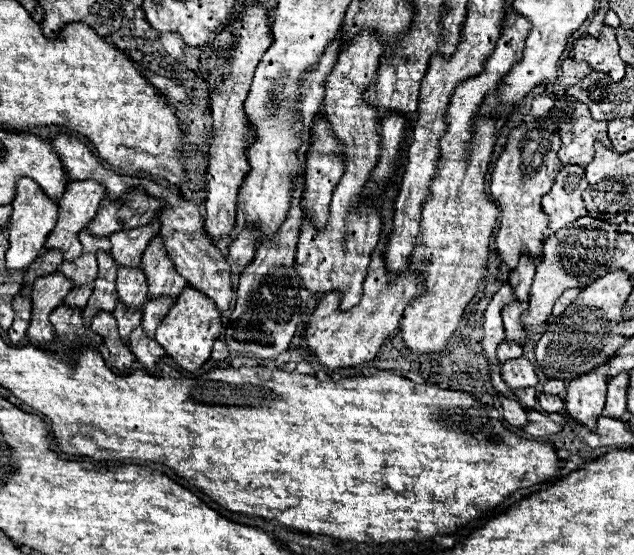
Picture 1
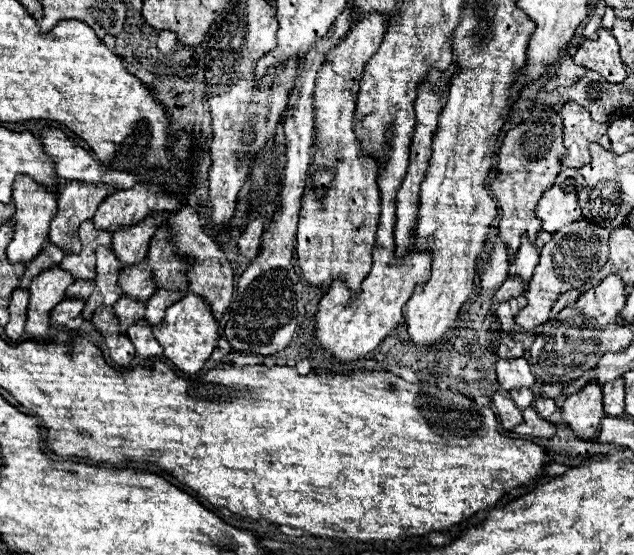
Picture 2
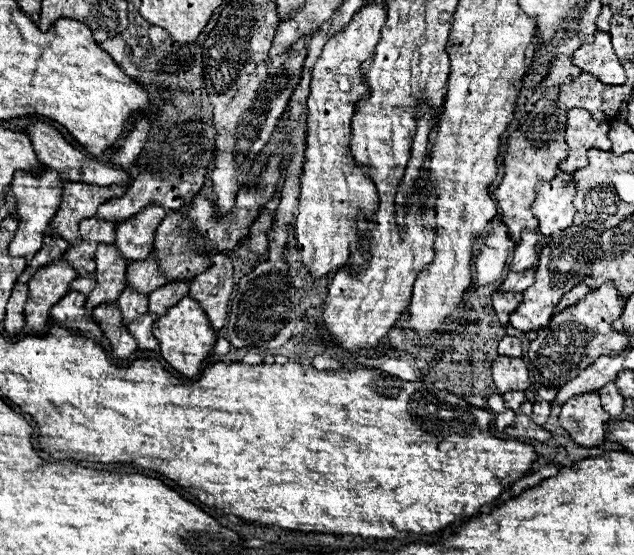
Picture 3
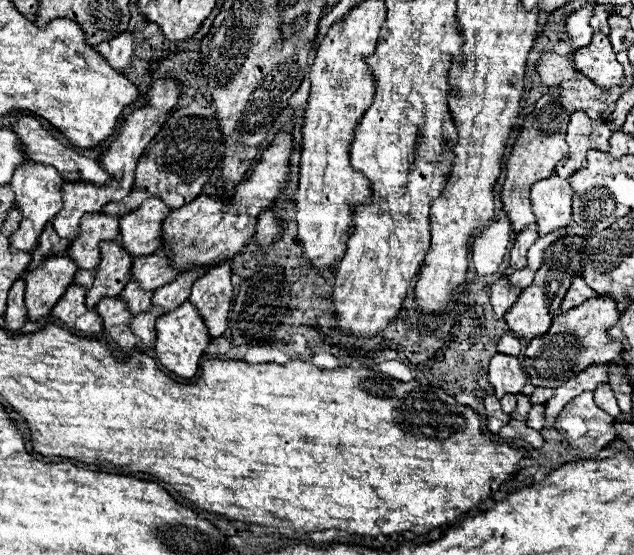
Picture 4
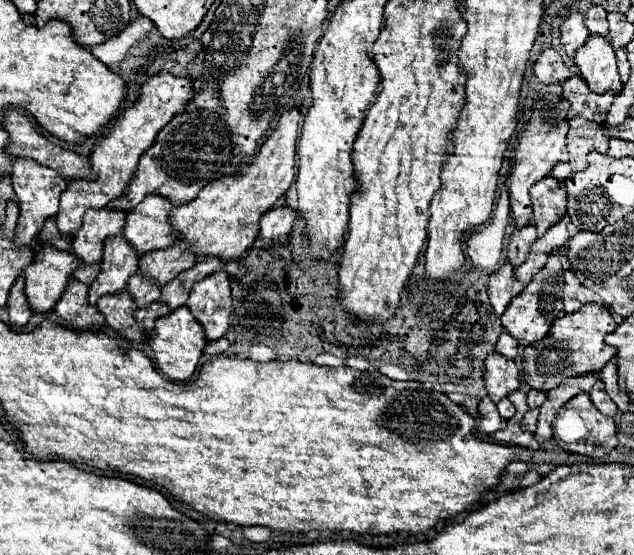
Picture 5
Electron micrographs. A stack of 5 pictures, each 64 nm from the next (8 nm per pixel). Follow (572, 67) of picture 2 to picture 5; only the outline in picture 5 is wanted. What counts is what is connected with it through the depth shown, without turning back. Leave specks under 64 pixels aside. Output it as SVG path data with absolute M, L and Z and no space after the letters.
M548 48L540 54L540 58L536 60L534 64L534 74L538 76L540 82L544 84L556 84L556 82L562 82L562 80L568 80L568 76L572 76L570 72L570 66L564 62L564 58Z

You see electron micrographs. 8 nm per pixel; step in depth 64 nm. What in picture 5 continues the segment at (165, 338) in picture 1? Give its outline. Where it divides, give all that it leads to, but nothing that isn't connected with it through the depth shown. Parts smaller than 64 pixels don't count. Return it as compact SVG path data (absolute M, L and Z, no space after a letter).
M182 306L182 308L176 308L174 312L170 312L168 316L162 316L158 318L156 322L156 328L148 334L150 336L150 346L156 354L156 364L158 368L172 380L188 380L196 366L198 366L198 360L202 356L202 350L204 346L208 344L206 340L206 334L204 334L204 328L200 326L200 322L192 316L190 308L188 306Z

